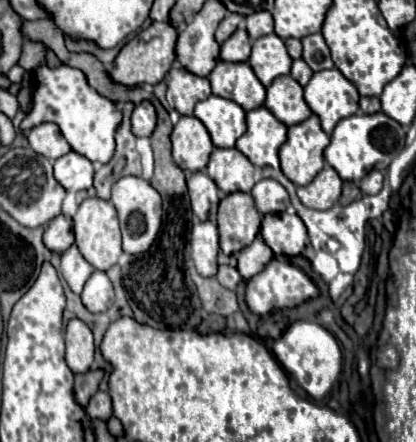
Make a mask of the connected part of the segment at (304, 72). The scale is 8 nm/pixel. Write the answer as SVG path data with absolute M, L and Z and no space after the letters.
M296 59L296 61L292 63L292 71L290 71L290 75L304 87L304 85L310 81L310 77L312 77L312 69L306 65L304 59Z

